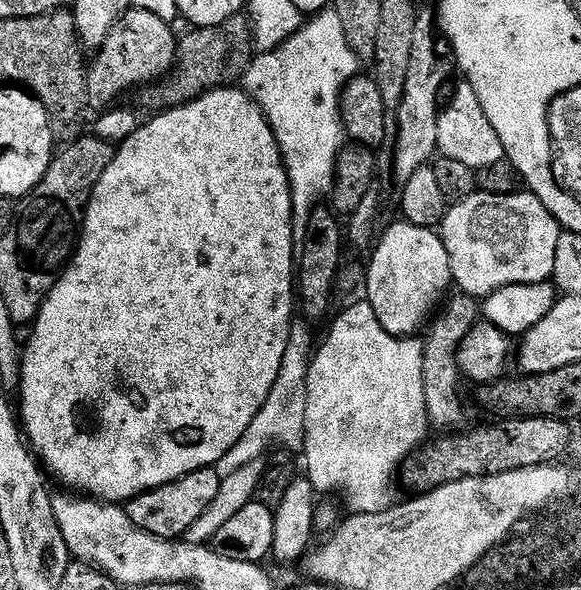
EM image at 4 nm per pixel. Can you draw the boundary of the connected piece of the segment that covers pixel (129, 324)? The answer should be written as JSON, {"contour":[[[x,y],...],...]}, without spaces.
{"contour":[[[237,87],[237,89],[230,89],[230,90],[228,90],[228,91],[224,91],[224,90],[225,90],[225,89],[214,89],[214,90],[211,90],[211,91],[207,91],[207,92],[205,92],[205,93],[203,93],[203,94],[201,94],[201,95],[199,95],[199,96],[197,96],[197,97],[196,97],[196,98],[194,98],[194,100],[192,100],[192,101],[187,101],[187,103],[186,103],[186,104],[184,104],[184,105],[175,105],[175,107],[174,107],[174,108],[167,108],[167,109],[166,109],[166,110],[165,110],[165,111],[163,111],[163,112],[159,112],[159,113],[158,113],[158,114],[157,114],[157,115],[154,115],[154,116],[151,116],[151,117],[150,117],[150,119],[151,119],[151,121],[150,121],[150,122],[148,122],[148,123],[147,123],[147,125],[146,125],[146,122],[145,122],[145,123],[142,123],[142,124],[139,124],[139,126],[138,126],[138,129],[137,129],[137,130],[135,130],[135,132],[134,132],[134,133],[133,133],[133,134],[131,134],[131,136],[130,136],[130,137],[129,137],[129,138],[127,138],[127,140],[126,140],[126,141],[124,141],[124,142],[122,142],[122,144],[119,144],[119,145],[118,145],[118,146],[117,146],[117,149],[116,149],[116,152],[115,152],[115,153],[114,153],[114,154],[113,154],[113,156],[111,156],[111,159],[110,159],[110,162],[109,162],[109,163],[108,163],[108,167],[107,167],[107,168],[106,168],[106,170],[105,170],[105,171],[104,171],[104,175],[100,175],[100,179],[99,179],[99,180],[98,180],[98,182],[97,182],[97,183],[96,183],[96,187],[95,187],[95,188],[94,188],[94,190],[93,190],[93,191],[92,191],[92,195],[91,195],[91,196],[90,196],[90,204],[89,204],[89,205],[87,205],[87,206],[86,206],[86,216],[85,216],[85,218],[84,218],[84,220],[83,220],[83,222],[82,222],[82,224],[81,224],[81,226],[80,226],[80,240],[79,240],[79,241],[78,241],[78,242],[77,242],[77,245],[76,245],[76,252],[75,252],[75,253],[74,253],[74,254],[73,254],[73,257],[72,257],[72,260],[71,260],[71,261],[70,261],[70,262],[69,262],[69,264],[67,264],[67,266],[66,266],[66,268],[65,268],[65,269],[63,269],[63,270],[62,270],[62,272],[61,272],[61,274],[60,274],[60,276],[59,276],[59,278],[58,278],[58,280],[57,280],[57,281],[55,281],[55,282],[54,282],[54,286],[53,286],[53,287],[52,287],[52,288],[51,288],[51,289],[50,289],[50,293],[49,293],[49,294],[48,294],[48,295],[47,295],[47,296],[46,296],[46,297],[45,297],[45,299],[43,299],[43,300],[42,300],[42,306],[40,306],[40,308],[39,308],[39,309],[38,309],[38,316],[37,316],[37,317],[35,317],[35,318],[34,318],[34,320],[33,320],[33,322],[32,322],[32,328],[34,328],[34,330],[32,330],[32,331],[31,331],[31,333],[30,333],[30,342],[28,342],[28,343],[27,343],[27,345],[26,345],[26,354],[24,354],[24,355],[23,355],[23,357],[22,357],[22,409],[21,409],[21,405],[20,405],[20,424],[21,424],[21,426],[22,426],[22,428],[23,428],[23,430],[24,430],[24,436],[25,436],[25,438],[26,438],[26,440],[27,440],[27,442],[29,442],[29,444],[30,444],[30,445],[31,445],[31,446],[32,446],[32,449],[33,449],[33,452],[34,452],[34,453],[35,453],[35,454],[37,454],[37,456],[38,456],[38,457],[39,457],[39,458],[40,458],[40,461],[41,461],[41,464],[42,464],[42,465],[43,465],[43,466],[45,466],[45,468],[46,468],[46,469],[47,469],[47,470],[49,470],[49,472],[50,472],[50,473],[51,473],[51,474],[53,474],[53,473],[52,473],[52,472],[54,472],[54,473],[55,473],[55,475],[56,475],[56,476],[58,476],[58,477],[59,477],[59,479],[60,479],[60,480],[62,480],[62,481],[63,481],[63,483],[64,483],[64,484],[66,484],[66,485],[71,485],[71,487],[72,487],[72,488],[74,488],[74,489],[71,489],[71,490],[74,490],[74,491],[81,491],[81,492],[82,492],[82,493],[83,493],[83,494],[86,494],[86,495],[89,495],[89,496],[91,496],[91,497],[93,497],[93,498],[95,498],[95,499],[97,499],[97,500],[99,500],[99,501],[101,501],[101,502],[103,502],[103,503],[129,503],[129,502],[131,502],[131,501],[133,501],[133,500],[134,500],[134,498],[135,498],[135,497],[138,497],[138,496],[140,496],[140,495],[141,495],[141,493],[146,493],[146,492],[148,492],[148,491],[149,491],[149,490],[150,490],[150,489],[155,489],[155,488],[156,488],[156,487],[160,487],[160,486],[161,486],[161,485],[167,485],[167,484],[168,484],[168,483],[172,483],[172,482],[173,482],[173,481],[175,481],[175,480],[176,480],[176,479],[180,479],[180,478],[181,478],[181,477],[183,477],[183,476],[184,476],[184,475],[188,475],[188,474],[189,474],[189,473],[195,473],[195,472],[196,472],[196,470],[197,470],[197,469],[204,469],[204,468],[207,468],[207,467],[212,467],[212,466],[215,466],[215,464],[216,464],[216,463],[217,463],[217,462],[218,462],[218,460],[219,460],[219,458],[221,458],[221,456],[223,456],[223,455],[224,455],[224,454],[226,454],[226,452],[228,452],[228,450],[229,450],[229,448],[231,448],[231,447],[232,447],[232,446],[233,446],[233,444],[235,444],[235,442],[237,442],[237,440],[239,440],[239,438],[241,438],[241,436],[243,436],[243,434],[244,434],[244,433],[245,433],[245,431],[246,431],[246,429],[247,429],[247,428],[248,428],[248,427],[249,427],[249,425],[250,425],[250,424],[251,424],[251,422],[252,422],[252,421],[253,421],[253,419],[254,419],[254,417],[255,417],[255,415],[256,415],[256,414],[257,414],[257,413],[258,413],[258,412],[259,412],[259,411],[260,411],[260,409],[261,409],[261,407],[262,407],[262,404],[263,404],[263,403],[265,403],[265,399],[266,399],[266,397],[267,397],[267,395],[268,395],[268,393],[269,393],[269,391],[270,391],[270,388],[271,388],[271,386],[273,386],[273,384],[274,384],[274,381],[275,381],[275,379],[276,379],[276,378],[277,378],[277,377],[278,377],[278,373],[279,373],[279,371],[280,371],[280,370],[281,370],[281,365],[282,365],[282,363],[283,363],[283,359],[284,359],[284,355],[285,355],[285,354],[286,354],[286,347],[287,347],[287,345],[289,345],[289,343],[290,343],[290,338],[291,338],[291,336],[292,336],[292,328],[291,328],[291,329],[290,329],[290,316],[292,316],[292,315],[293,315],[293,313],[296,313],[296,244],[295,244],[295,242],[294,242],[294,237],[293,237],[293,199],[292,199],[292,197],[291,197],[291,189],[290,189],[290,181],[289,181],[289,177],[288,177],[288,175],[287,175],[287,173],[286,173],[286,166],[284,166],[284,165],[283,165],[283,155],[282,155],[282,152],[281,152],[281,150],[280,150],[280,149],[279,149],[279,147],[278,147],[278,143],[277,143],[277,142],[276,142],[276,141],[275,141],[275,138],[274,138],[274,134],[273,134],[273,132],[272,132],[272,130],[271,130],[271,129],[270,129],[270,128],[269,128],[269,126],[268,126],[268,122],[267,122],[267,119],[266,119],[266,117],[265,117],[265,116],[263,116],[263,114],[262,114],[262,113],[261,113],[261,112],[260,112],[260,111],[259,111],[259,108],[258,108],[258,107],[257,107],[257,106],[256,106],[256,105],[255,105],[255,104],[254,104],[254,103],[253,103],[253,102],[252,102],[252,101],[251,101],[251,98],[250,98],[250,97],[249,97],[249,96],[247,96],[247,94],[246,94],[246,93],[245,93],[245,92],[243,92],[243,90],[242,90],[242,89],[241,89],[241,88],[238,88],[238,87]]]}

